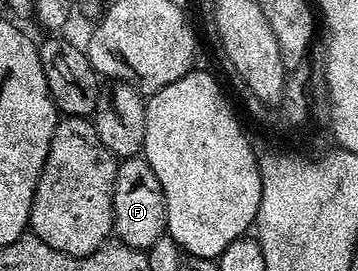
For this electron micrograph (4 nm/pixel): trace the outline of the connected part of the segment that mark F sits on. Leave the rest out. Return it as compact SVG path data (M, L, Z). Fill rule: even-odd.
M133 155L129 159L120 160L113 186L112 234L128 247L148 249L154 247L166 231L163 189L151 165L141 155Z

